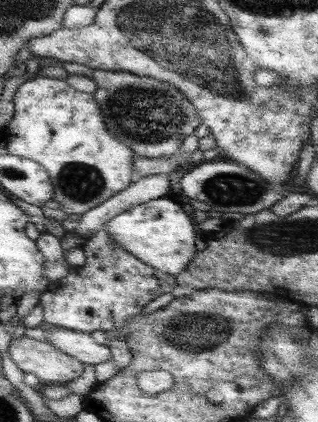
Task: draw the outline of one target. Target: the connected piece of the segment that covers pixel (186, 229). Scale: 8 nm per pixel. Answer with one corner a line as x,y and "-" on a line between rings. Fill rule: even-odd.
168,196
141,203
119,213
105,224
105,229
119,247
153,269
173,276
179,275
198,252
195,248
198,229
194,219
185,213
178,202

